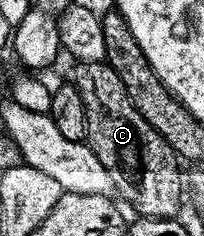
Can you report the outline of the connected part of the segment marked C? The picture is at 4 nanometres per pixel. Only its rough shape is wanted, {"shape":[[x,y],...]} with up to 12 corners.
{"shape":[[104,62],[72,65],[85,140],[138,217],[181,208],[179,157]]}

